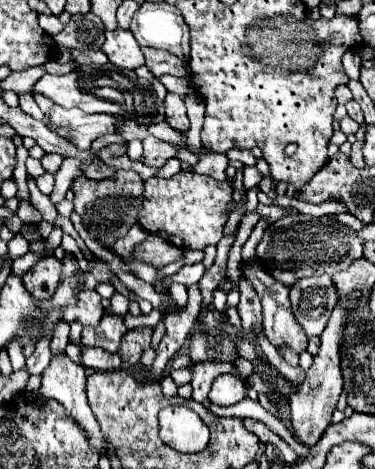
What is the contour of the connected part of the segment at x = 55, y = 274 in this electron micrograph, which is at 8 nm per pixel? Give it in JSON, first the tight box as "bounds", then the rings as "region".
{"bounds":[23,256,61,300],"region":[[[49,256],[39,260],[27,270],[27,274],[23,276],[23,284],[25,290],[33,294],[33,298],[49,300],[53,296],[53,290],[57,290],[59,276],[61,276],[61,262],[55,256]]]}

